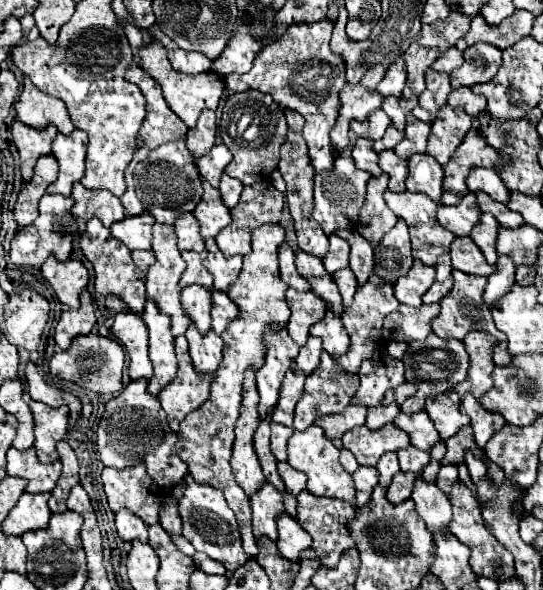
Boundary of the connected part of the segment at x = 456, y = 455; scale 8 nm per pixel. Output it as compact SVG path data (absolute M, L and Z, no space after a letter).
M471 426L461 428L455 436L447 438L445 444L447 444L447 454L445 454L443 460L441 460L443 464L459 464L459 462L463 462L463 454L465 454L467 450L473 452L475 456L479 456L479 458L485 456L485 452L479 450L477 444L475 444L475 440L473 440Z

